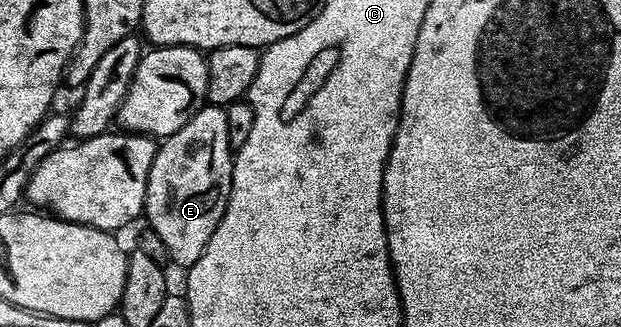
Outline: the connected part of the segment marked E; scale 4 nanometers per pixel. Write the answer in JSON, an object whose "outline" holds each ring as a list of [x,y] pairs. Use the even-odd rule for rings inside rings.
{"outline":[[[205,104],[193,113],[192,117],[186,120],[186,124],[182,124],[182,128],[178,128],[178,132],[174,132],[168,138],[163,139],[156,147],[156,155],[154,156],[154,164],[150,164],[150,176],[146,180],[146,200],[144,201],[144,214],[148,218],[147,225],[161,237],[163,244],[166,246],[166,252],[169,259],[173,263],[175,261],[181,268],[193,266],[200,259],[202,252],[206,248],[206,244],[210,240],[210,236],[214,236],[214,228],[218,228],[218,224],[222,220],[222,216],[226,212],[226,204],[230,196],[230,188],[232,187],[232,160],[234,151],[228,145],[228,137],[226,136],[226,112],[222,106],[214,106]]]}

